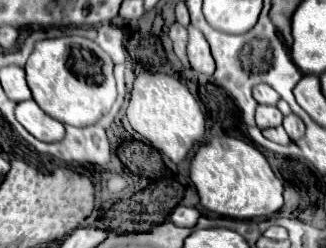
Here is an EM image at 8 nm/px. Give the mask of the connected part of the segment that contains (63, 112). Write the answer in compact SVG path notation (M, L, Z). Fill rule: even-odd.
M62 36L62 38L38 42L26 62L26 80L28 80L28 86L32 90L36 104L48 116L60 120L62 124L82 128L82 126L96 124L106 112L110 112L110 108L116 100L116 80L114 80L114 72L112 72L112 78L108 78L108 68L100 70L100 84L92 82L92 78L88 78L88 76L78 78L68 62L70 50L74 46L82 46L82 44L78 44L78 38L74 38L74 36Z

